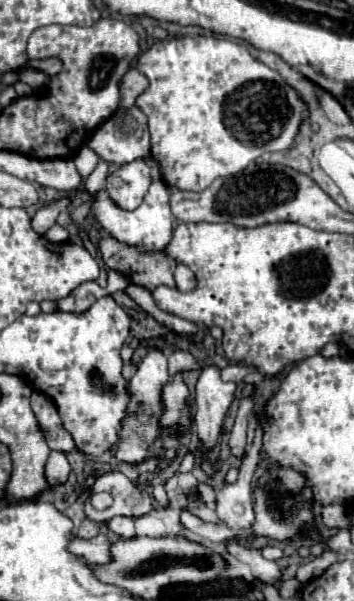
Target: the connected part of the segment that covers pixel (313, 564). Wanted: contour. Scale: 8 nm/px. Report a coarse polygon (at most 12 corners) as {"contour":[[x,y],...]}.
{"contour":[[334,551],[300,565],[296,579],[306,583],[322,575],[338,561]]}

